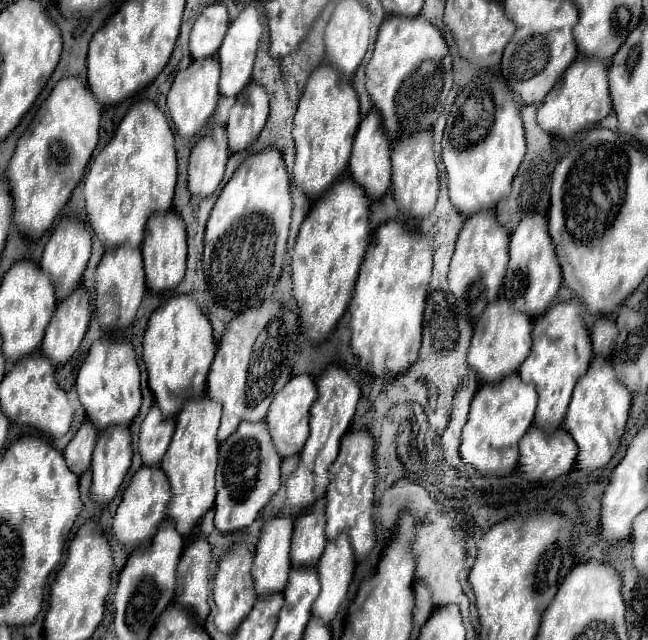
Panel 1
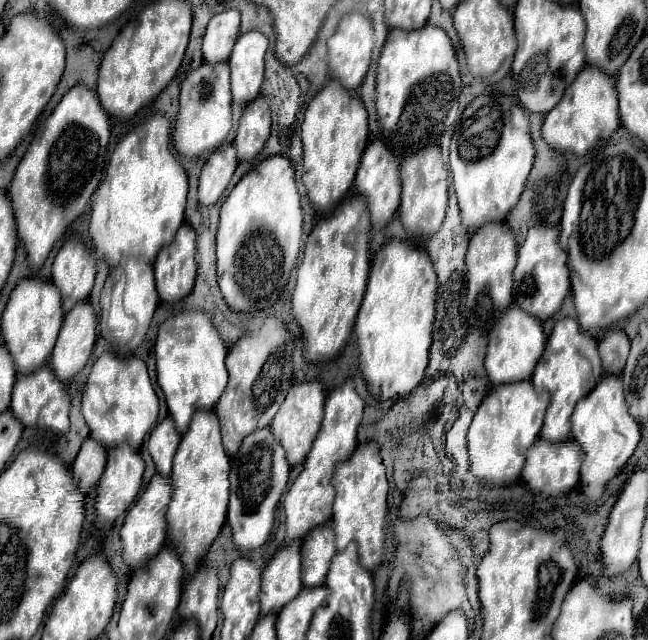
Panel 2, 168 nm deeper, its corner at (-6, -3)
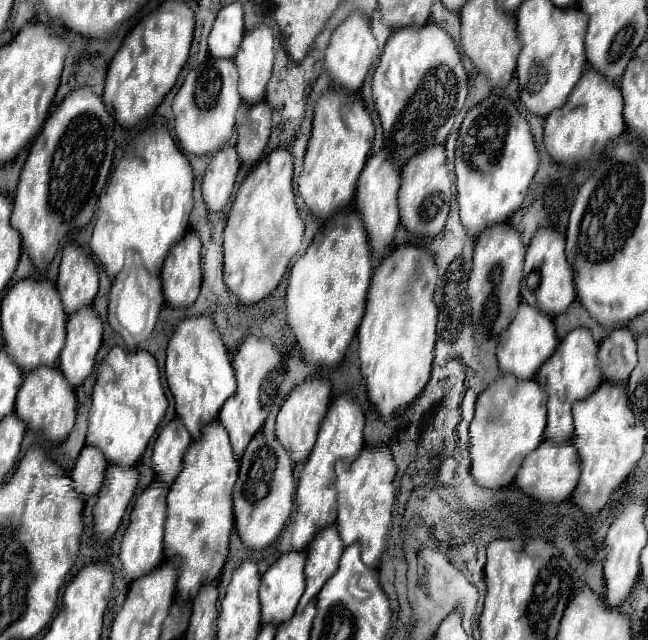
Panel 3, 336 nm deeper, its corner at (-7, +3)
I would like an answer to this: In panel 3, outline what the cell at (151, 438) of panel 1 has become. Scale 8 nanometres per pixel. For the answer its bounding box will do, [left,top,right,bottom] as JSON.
[153,419,191,485]

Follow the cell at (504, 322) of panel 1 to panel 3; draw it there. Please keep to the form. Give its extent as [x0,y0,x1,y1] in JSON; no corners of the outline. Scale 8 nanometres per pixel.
[497,303,559,379]

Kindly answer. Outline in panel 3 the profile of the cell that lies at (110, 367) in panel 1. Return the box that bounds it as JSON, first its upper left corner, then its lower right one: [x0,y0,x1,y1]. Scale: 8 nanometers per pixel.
[87,347,169,467]

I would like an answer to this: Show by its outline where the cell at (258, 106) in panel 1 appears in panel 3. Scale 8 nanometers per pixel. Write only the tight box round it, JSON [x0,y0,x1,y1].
[237,101,271,167]

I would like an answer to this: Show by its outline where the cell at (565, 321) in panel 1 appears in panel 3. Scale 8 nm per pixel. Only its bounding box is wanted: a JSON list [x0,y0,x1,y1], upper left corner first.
[537,327,601,443]

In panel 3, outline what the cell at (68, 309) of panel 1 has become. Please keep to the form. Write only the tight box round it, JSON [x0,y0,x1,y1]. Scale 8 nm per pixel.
[59,307,103,387]

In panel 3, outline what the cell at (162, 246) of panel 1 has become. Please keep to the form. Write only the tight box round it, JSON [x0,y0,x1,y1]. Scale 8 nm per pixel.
[163,231,201,307]

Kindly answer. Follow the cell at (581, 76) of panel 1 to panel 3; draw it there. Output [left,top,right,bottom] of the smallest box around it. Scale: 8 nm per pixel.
[545,69,623,165]

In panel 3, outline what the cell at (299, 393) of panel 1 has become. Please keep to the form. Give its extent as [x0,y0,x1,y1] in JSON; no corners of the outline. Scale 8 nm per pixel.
[277,377,331,463]

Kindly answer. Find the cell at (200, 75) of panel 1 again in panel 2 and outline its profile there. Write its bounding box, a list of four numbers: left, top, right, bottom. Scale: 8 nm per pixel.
[174,63,232,157]

